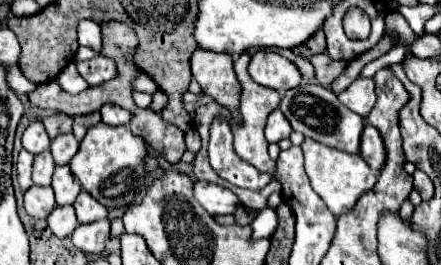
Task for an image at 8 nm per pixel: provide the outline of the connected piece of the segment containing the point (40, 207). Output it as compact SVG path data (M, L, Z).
M32 186L24 192L24 208L32 218L46 218L54 208L54 192L50 186Z

